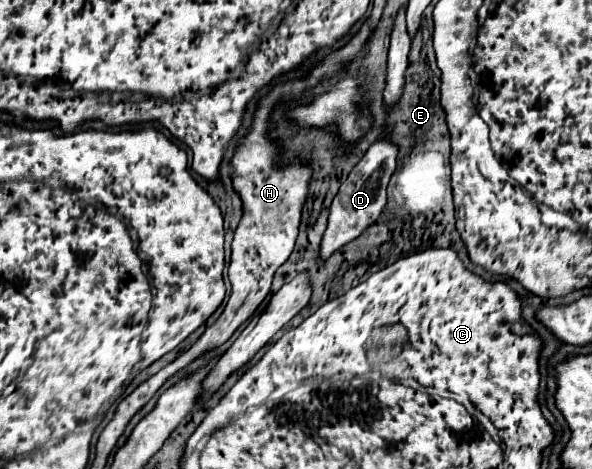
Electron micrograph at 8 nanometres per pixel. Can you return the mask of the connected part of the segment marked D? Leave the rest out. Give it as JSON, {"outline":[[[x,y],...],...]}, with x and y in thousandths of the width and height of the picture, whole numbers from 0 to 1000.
{"outline":[[[655,301],[632,305],[622,326],[611,335],[611,343],[591,365],[588,382],[574,394],[574,407],[557,441],[554,463],[554,488],[547,497],[544,522],[541,522],[541,552],[551,557],[557,544],[564,544],[571,531],[578,531],[584,518],[598,514],[622,480],[628,480],[645,441],[652,437],[652,394],[659,386],[659,373],[669,360],[669,326],[672,318]]]}

